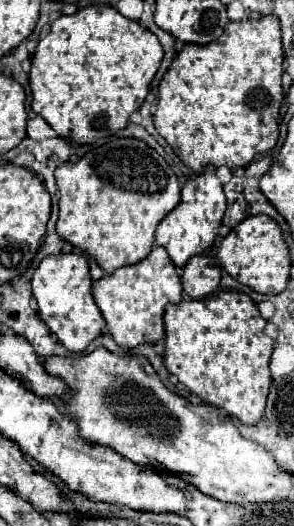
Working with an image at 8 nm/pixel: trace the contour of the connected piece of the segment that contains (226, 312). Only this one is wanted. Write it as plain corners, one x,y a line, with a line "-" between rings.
219,290
203,300
183,300
165,308
165,368
179,378
193,394
205,404
223,408
229,416
235,416
243,424
257,424
265,412
265,400
271,386
269,356
273,350
273,338
265,334
265,320
261,318
257,304
241,292

